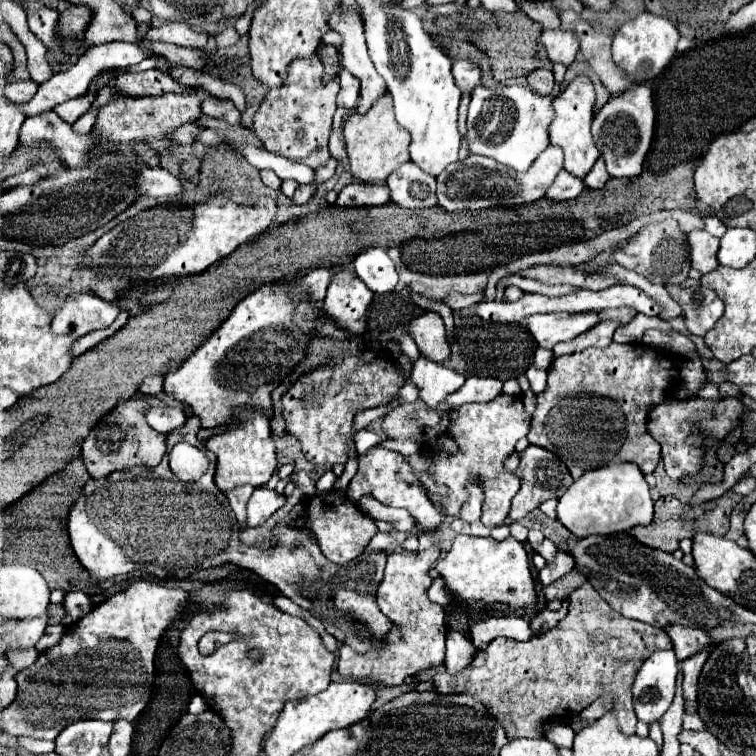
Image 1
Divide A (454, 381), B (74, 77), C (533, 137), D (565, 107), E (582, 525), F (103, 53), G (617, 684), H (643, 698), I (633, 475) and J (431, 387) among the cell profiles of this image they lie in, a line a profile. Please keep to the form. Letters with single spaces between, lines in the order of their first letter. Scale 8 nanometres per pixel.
A J
B F
C
D
E I
G
H

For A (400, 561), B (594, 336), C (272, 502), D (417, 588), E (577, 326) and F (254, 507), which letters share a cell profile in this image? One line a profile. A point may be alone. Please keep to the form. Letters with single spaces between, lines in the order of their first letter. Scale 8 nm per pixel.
A D
B
C F
E

